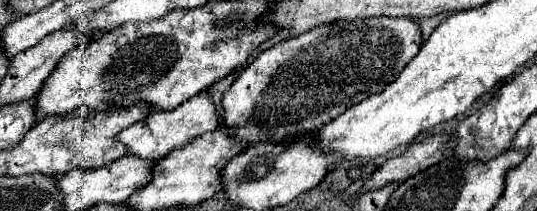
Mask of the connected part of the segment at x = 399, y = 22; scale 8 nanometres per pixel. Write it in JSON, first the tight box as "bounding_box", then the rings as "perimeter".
{"bounding_box":[221,16,419,144],"perimeter":[[[379,16],[319,26],[275,44],[245,66],[221,98],[221,122],[231,130],[231,138],[245,144],[309,136],[347,106],[391,84],[419,48],[419,24],[409,18]]]}

